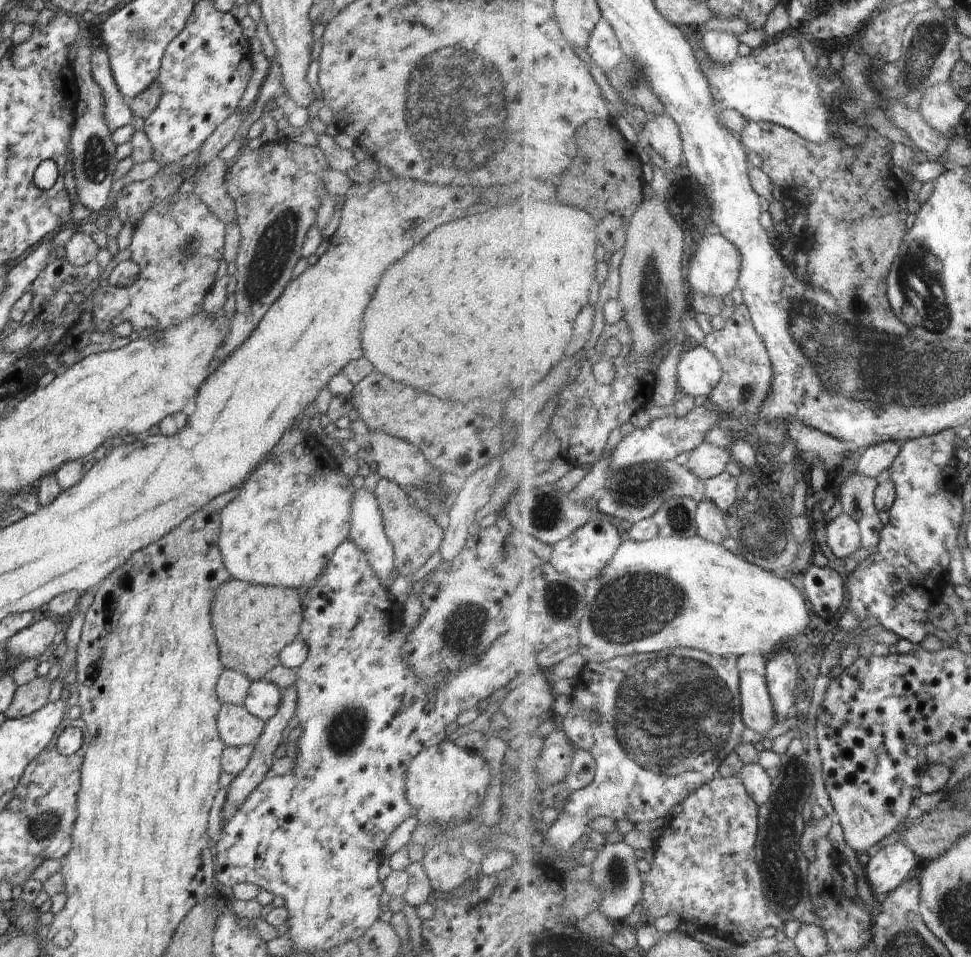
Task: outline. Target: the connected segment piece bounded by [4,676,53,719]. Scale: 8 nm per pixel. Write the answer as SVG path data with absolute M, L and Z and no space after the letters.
M46 676L36 677L32 682L19 686L4 716L7 719L19 719L40 710L48 703L52 683Z

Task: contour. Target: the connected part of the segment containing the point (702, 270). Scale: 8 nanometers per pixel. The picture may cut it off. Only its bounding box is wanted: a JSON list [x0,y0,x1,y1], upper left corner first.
[688,233,742,296]

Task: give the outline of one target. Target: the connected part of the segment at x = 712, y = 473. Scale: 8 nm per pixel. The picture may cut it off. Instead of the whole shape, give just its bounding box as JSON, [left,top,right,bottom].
[688,443,734,479]

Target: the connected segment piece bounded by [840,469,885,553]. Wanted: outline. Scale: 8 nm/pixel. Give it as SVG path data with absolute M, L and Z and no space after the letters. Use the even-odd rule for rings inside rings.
M846 469L842 474L845 476L845 479L841 486L840 500L842 501L844 512L858 521L862 530L863 547L872 553L874 547L878 548L880 546L882 529L885 527L880 514L878 514L879 508L876 504L877 488L880 482L854 470L848 471Z

